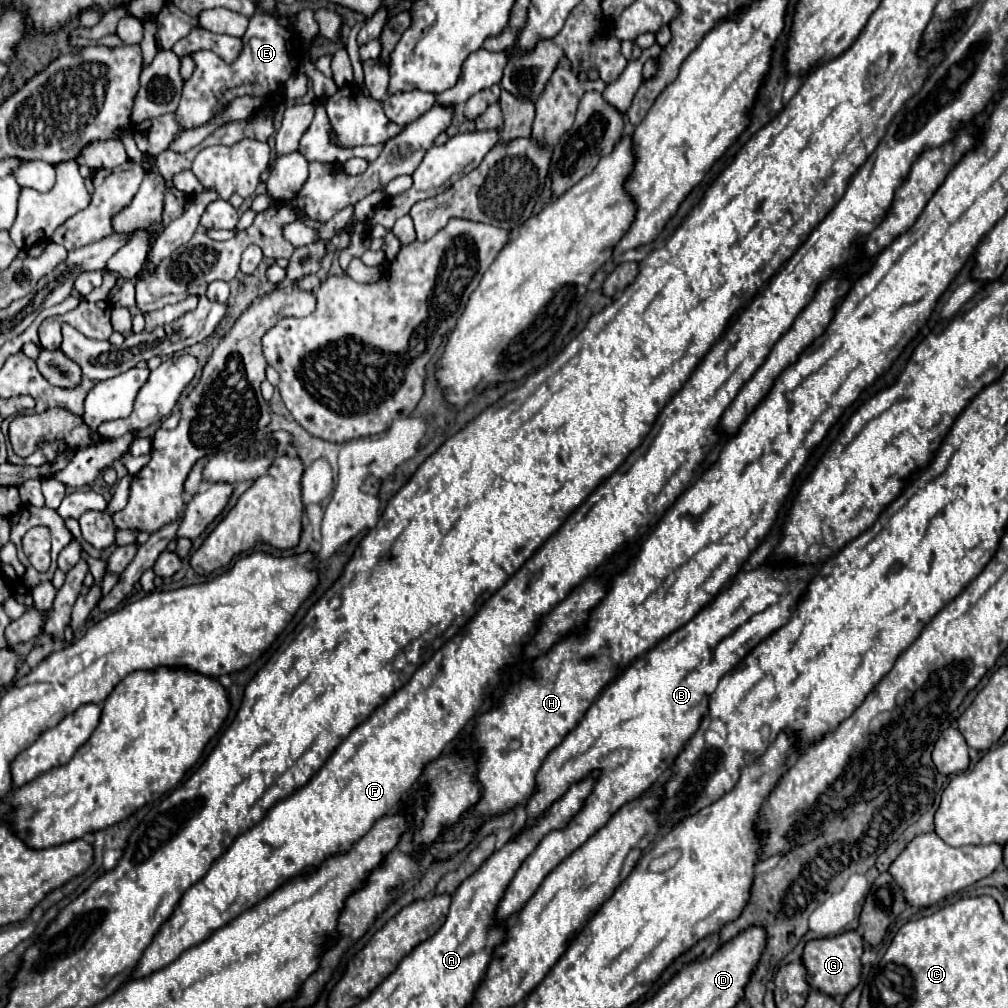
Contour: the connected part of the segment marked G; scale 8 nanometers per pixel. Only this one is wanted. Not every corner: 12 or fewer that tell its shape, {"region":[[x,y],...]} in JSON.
{"region":[[858,930],[808,942],[812,988],[842,1000],[862,978]]}

